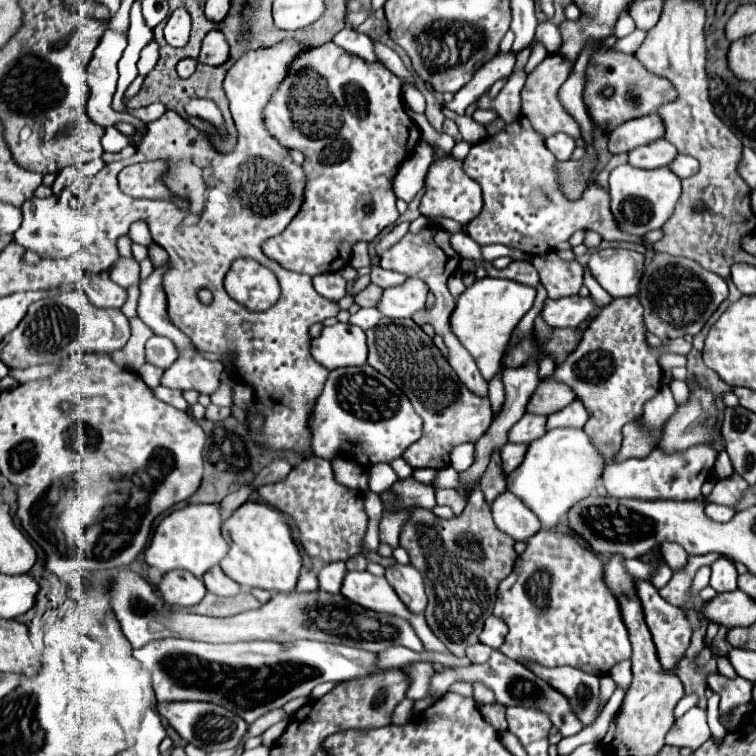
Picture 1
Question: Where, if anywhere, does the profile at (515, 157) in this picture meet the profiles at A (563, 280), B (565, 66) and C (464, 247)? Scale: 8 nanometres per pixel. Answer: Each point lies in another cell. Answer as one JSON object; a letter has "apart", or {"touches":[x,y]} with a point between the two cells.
{"A":{"touches":[543,254]},"B":{"touches":[533,126]},"C":{"touches":[472,239]}}

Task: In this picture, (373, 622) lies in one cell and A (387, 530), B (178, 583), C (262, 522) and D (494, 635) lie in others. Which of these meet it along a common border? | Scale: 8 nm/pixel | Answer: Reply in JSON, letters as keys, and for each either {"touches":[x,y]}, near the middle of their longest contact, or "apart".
{"A":"apart","B":{"touches":[164,601]},"C":{"touches":[283,592]},"D":"apart"}

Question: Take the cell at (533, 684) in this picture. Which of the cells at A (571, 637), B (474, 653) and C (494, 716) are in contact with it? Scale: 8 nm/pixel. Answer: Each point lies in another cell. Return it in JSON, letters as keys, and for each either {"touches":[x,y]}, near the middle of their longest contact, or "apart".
{"A":{"touches":[510,657]},"B":{"touches":[484,662]},"C":{"touches":[501,703]}}

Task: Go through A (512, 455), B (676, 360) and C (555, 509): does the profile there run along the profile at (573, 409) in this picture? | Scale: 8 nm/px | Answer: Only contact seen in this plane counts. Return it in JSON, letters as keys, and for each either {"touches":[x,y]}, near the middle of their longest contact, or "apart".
{"A":"apart","B":"apart","C":{"touches":[564,427]}}

